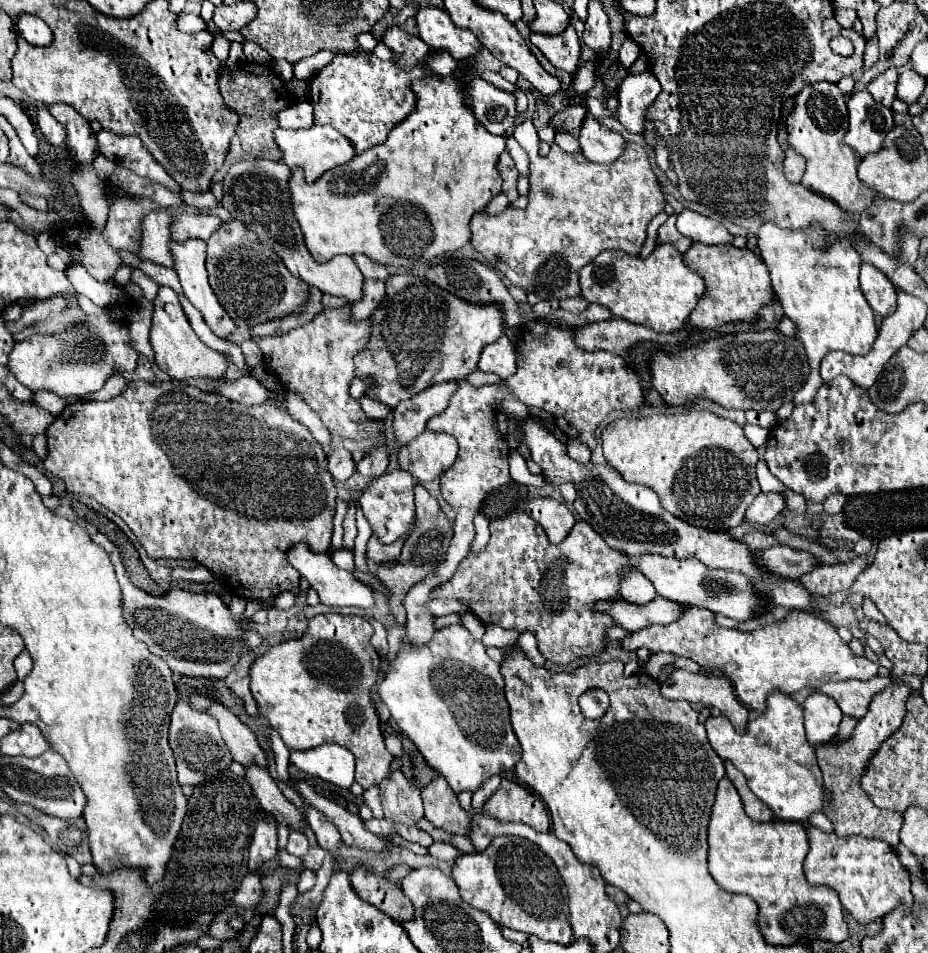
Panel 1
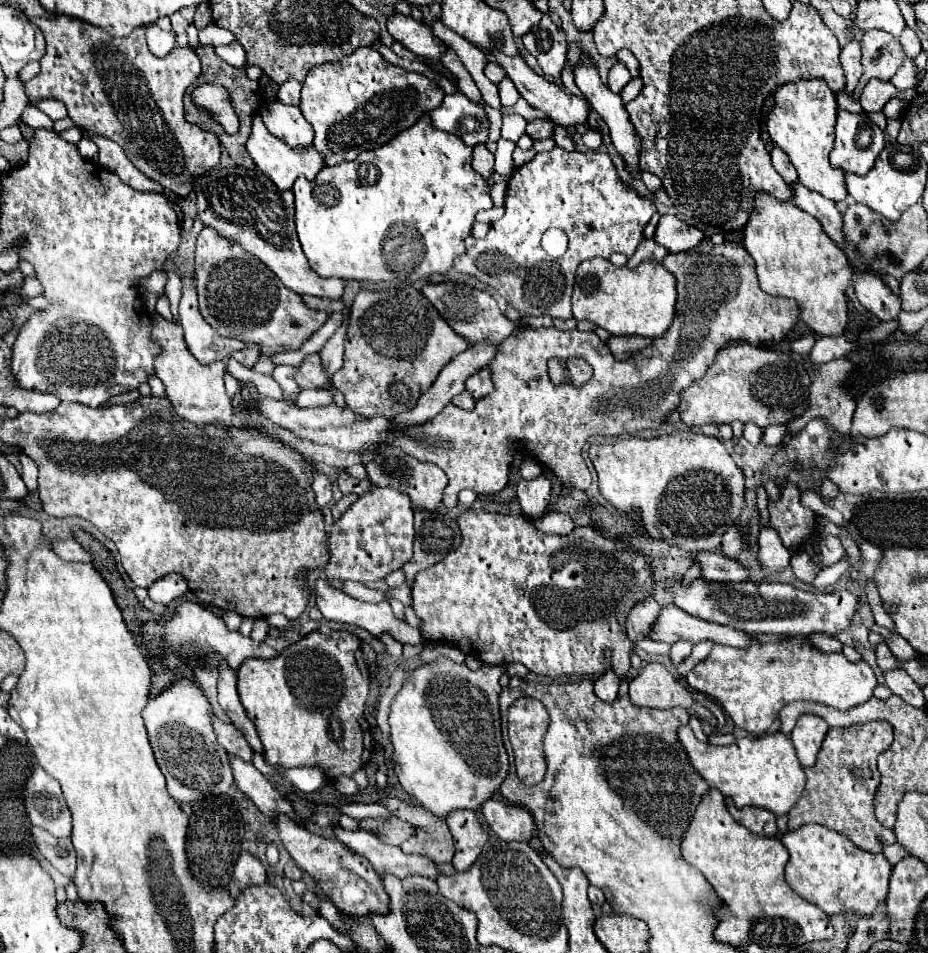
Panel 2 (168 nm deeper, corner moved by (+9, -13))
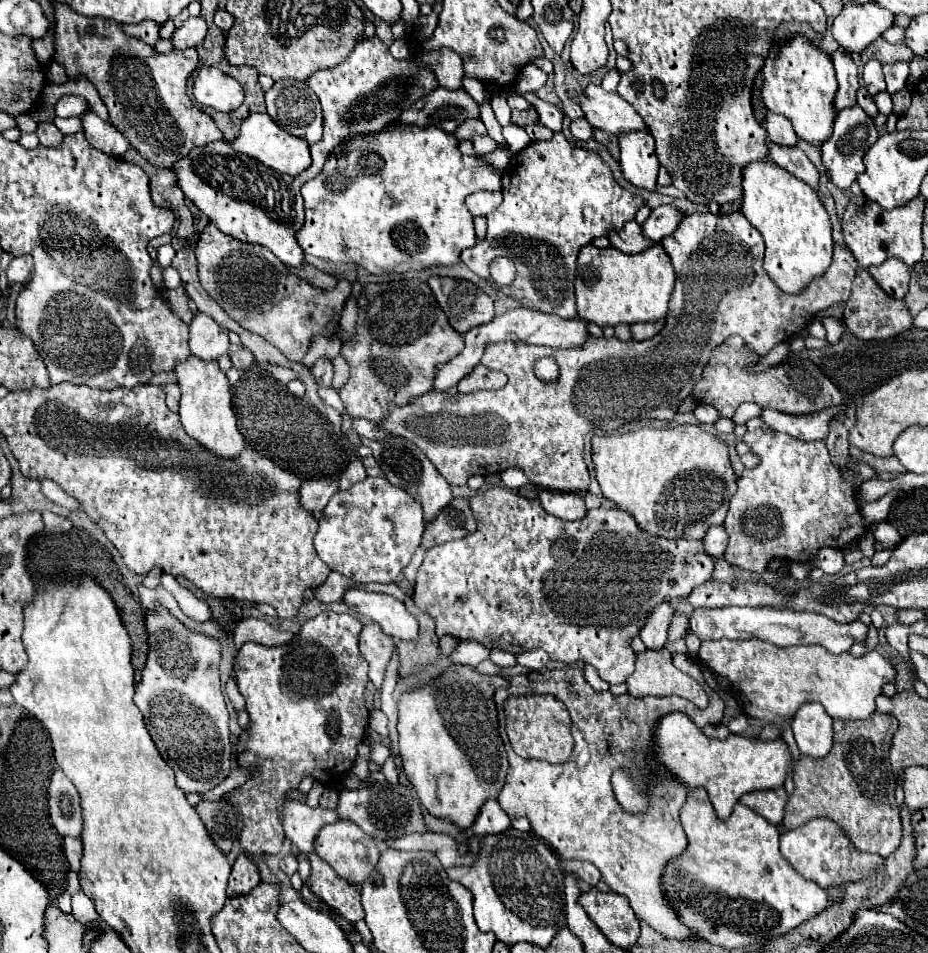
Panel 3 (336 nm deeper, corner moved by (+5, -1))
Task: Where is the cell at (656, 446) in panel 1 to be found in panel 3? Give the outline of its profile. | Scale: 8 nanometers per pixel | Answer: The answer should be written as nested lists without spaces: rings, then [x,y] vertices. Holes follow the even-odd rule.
[[[682,424],[682,426],[674,426],[674,428],[642,428],[642,430],[634,430],[634,432],[626,432],[626,434],[618,434],[618,436],[594,436],[592,438],[592,460],[596,466],[596,480],[602,488],[604,498],[612,500],[614,504],[618,504],[622,510],[630,512],[638,526],[642,526],[642,530],[656,534],[656,536],[664,536],[664,538],[704,538],[708,528],[716,526],[716,524],[724,524],[724,518],[728,514],[728,504],[730,498],[736,494],[736,472],[730,464],[730,454],[728,454],[728,444],[722,442],[720,438],[704,432],[698,424]]]

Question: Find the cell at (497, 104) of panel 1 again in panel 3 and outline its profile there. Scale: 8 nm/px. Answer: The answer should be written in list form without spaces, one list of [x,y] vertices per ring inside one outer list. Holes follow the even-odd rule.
[[[438,86],[426,98],[418,100],[410,110],[402,114],[398,122],[412,126],[438,126],[450,134],[468,118],[478,118],[478,102],[464,90],[446,90]]]

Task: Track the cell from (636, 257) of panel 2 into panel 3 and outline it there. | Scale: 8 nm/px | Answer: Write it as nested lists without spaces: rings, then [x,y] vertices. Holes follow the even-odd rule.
[[[626,222],[626,230],[622,230],[622,234],[610,234],[608,240],[612,242],[614,248],[626,254],[638,254],[656,244],[642,234],[642,228],[638,222]]]

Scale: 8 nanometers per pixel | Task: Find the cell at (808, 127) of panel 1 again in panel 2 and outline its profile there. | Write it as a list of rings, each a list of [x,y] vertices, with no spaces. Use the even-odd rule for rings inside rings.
[[[822,78],[798,80],[778,86],[774,92],[774,106],[768,112],[766,126],[770,138],[790,156],[790,162],[798,170],[798,180],[828,200],[842,202],[848,192],[844,184],[844,172],[840,168],[832,168],[828,154],[834,148],[834,124],[836,124],[838,104],[836,94],[822,82]]]

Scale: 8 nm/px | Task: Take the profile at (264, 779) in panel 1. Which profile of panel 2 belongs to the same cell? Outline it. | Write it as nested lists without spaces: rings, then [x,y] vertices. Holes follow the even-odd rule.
[[[278,816],[274,822],[278,826],[280,840],[294,858],[294,862],[314,878],[314,882],[332,898],[336,908],[354,916],[388,912],[388,894],[384,890],[382,878],[374,872],[374,868],[370,866],[370,862],[366,862],[366,858],[354,854],[352,850],[346,850],[346,846],[342,846],[342,842],[338,842],[336,838],[328,840],[308,832],[304,826],[292,822],[288,816],[284,818]]]

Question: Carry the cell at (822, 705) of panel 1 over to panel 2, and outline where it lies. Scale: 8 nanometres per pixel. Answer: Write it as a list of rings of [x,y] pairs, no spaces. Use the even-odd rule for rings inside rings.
[[[804,714],[798,718],[794,730],[790,732],[790,740],[796,748],[796,756],[802,766],[814,766],[828,728],[830,726],[820,716]]]

